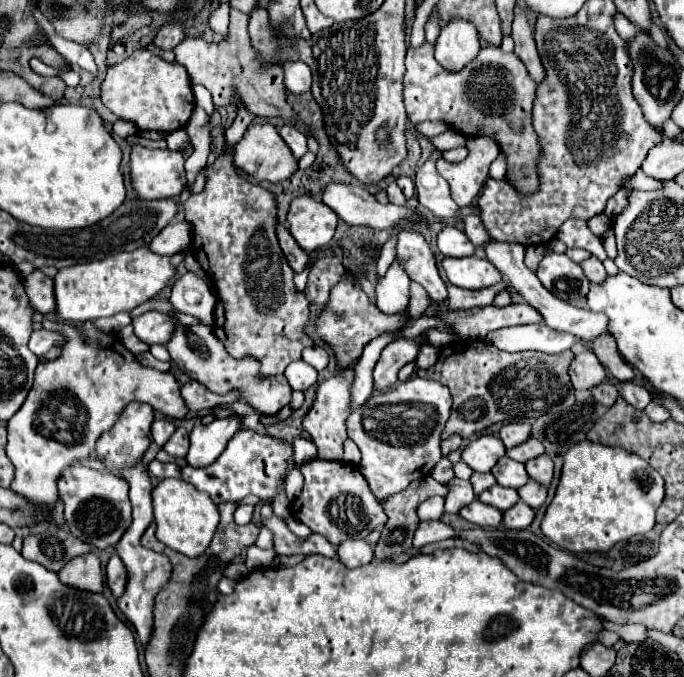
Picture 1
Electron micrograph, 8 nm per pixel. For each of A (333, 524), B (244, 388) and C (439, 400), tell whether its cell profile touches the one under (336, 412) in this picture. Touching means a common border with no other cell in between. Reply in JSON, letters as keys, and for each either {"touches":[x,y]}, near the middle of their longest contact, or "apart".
{"A":{"touches":[329,459]},"B":"apart","C":{"touches":[346,424]}}

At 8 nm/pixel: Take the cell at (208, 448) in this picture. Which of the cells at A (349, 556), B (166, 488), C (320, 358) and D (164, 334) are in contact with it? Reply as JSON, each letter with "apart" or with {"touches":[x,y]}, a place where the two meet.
{"A":"apart","B":"apart","C":"apart","D":"apart"}

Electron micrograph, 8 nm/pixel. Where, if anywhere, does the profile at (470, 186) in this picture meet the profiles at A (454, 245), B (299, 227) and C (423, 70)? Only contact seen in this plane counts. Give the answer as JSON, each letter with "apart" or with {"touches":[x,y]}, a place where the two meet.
{"A":"apart","B":"apart","C":{"touches":[487,137]}}

